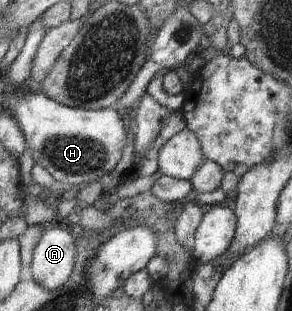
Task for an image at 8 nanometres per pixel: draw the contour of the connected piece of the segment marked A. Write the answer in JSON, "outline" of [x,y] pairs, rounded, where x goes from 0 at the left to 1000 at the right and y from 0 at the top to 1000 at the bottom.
{"outline":[[[158,720],[147,756],[103,794],[116,807],[103,868],[123,913],[182,936],[240,894],[264,830],[257,778],[243,736]]]}

